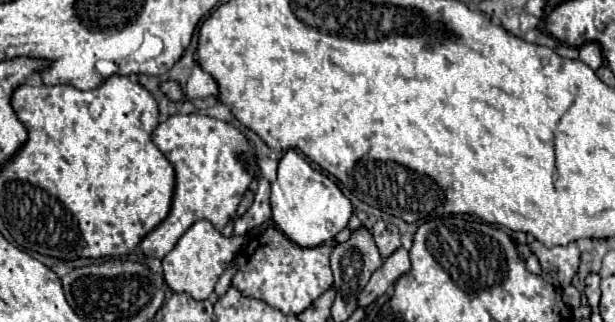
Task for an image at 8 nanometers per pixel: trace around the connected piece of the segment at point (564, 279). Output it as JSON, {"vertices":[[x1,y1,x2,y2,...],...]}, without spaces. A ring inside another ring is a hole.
{"vertices":[[532,240,528,246,542,264,544,280,558,288,566,288,572,282,580,264,580,250,576,242,570,242,568,246,546,248,542,242]]}

